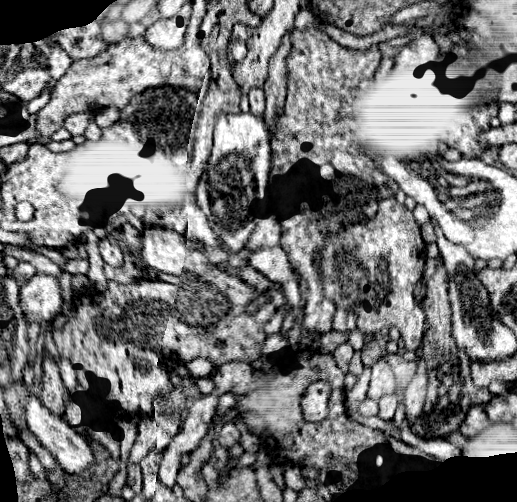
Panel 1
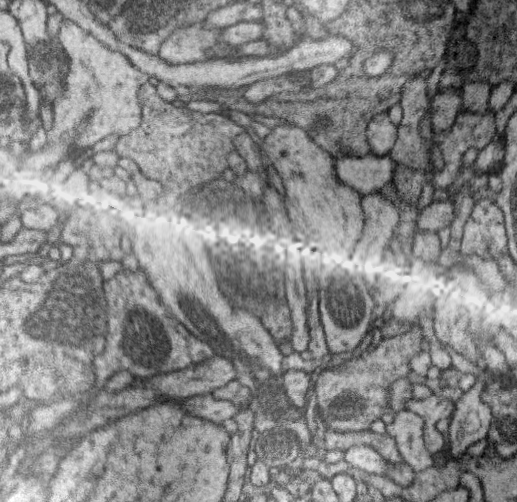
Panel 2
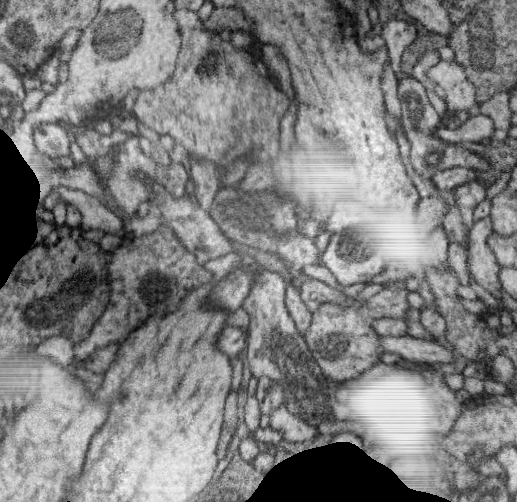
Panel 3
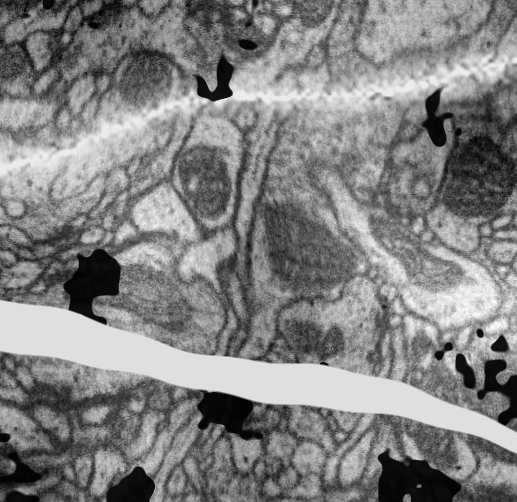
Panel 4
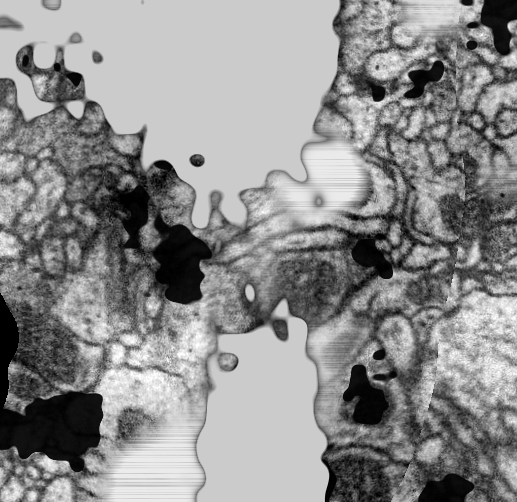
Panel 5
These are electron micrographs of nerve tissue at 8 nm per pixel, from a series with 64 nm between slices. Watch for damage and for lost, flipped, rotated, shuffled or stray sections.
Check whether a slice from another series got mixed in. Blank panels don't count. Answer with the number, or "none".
none

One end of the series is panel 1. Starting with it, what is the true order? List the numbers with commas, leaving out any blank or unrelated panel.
1, 4, 2, 5, 3

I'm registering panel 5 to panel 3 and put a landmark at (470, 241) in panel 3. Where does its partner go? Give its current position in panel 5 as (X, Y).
(356, 76)

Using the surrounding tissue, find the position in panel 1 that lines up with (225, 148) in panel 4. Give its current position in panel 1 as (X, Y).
(246, 154)

